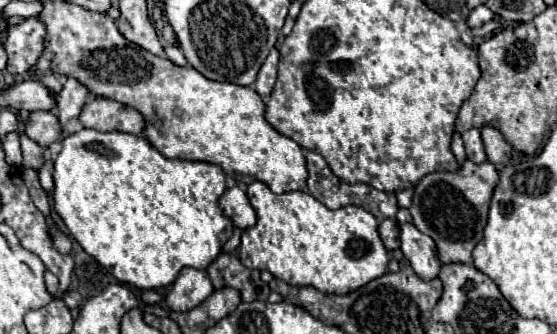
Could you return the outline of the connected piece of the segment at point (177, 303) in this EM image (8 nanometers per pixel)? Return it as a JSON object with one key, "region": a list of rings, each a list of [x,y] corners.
{"region":[[[185,267],[175,279],[165,301],[171,311],[191,311],[201,301],[205,301],[211,293],[213,293],[213,285],[205,269]]]}

